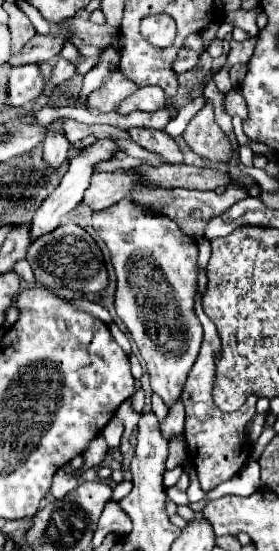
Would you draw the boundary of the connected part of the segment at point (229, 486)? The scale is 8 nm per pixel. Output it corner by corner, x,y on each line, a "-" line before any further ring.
249,459
247,465
235,475
235,479
229,479
215,487
213,491
207,493
207,499
217,499
227,493
237,493
237,495
249,495
261,489
261,479
259,479
259,463
255,459

